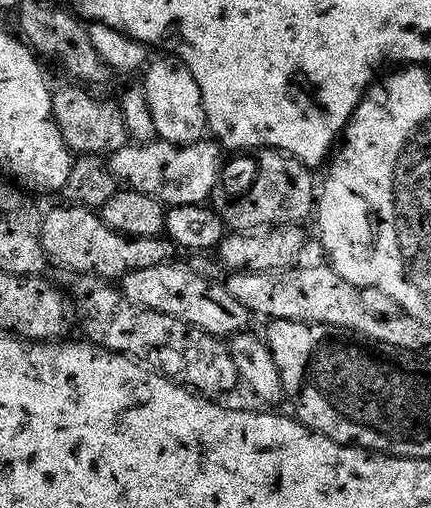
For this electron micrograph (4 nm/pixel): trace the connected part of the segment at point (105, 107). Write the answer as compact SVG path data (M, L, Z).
M68 85L72 87L55 88L52 91L52 120L56 122L58 133L62 135L62 141L68 146L69 152L76 155L98 155L111 157L118 149L129 146L130 138L120 111L120 104L115 98L99 99L91 95L89 88L84 85Z

